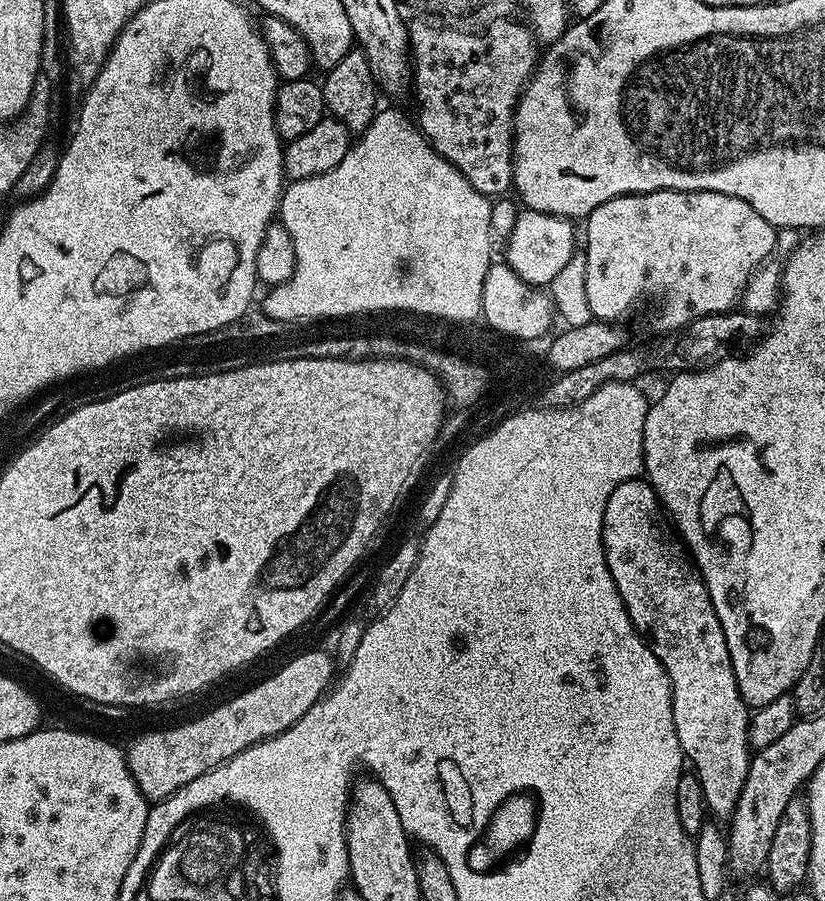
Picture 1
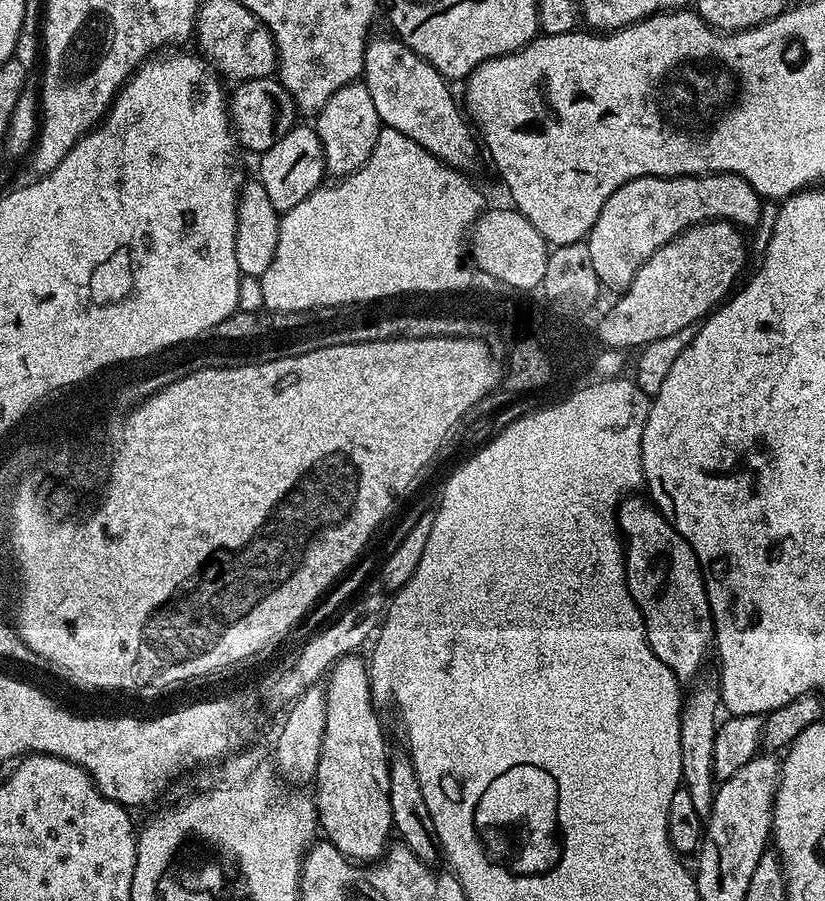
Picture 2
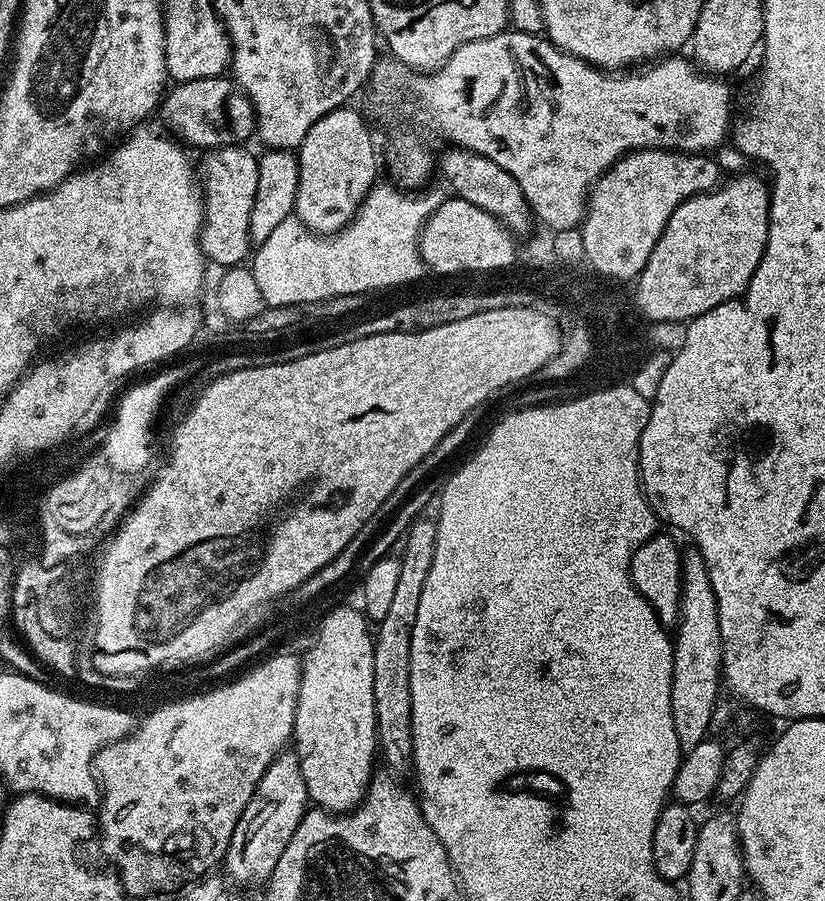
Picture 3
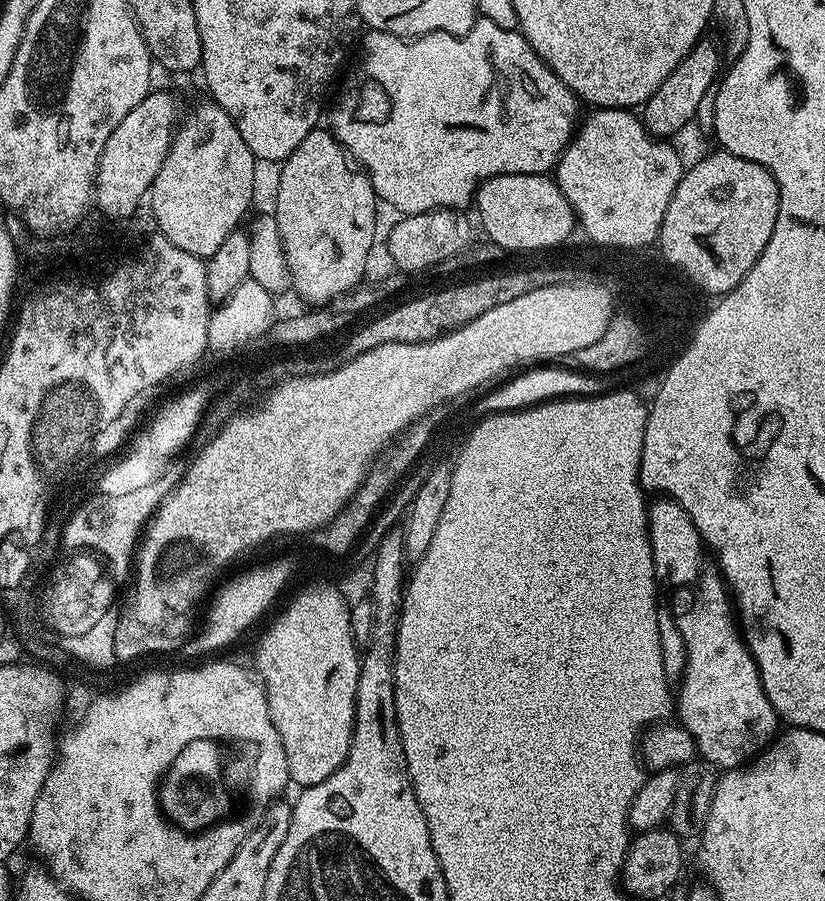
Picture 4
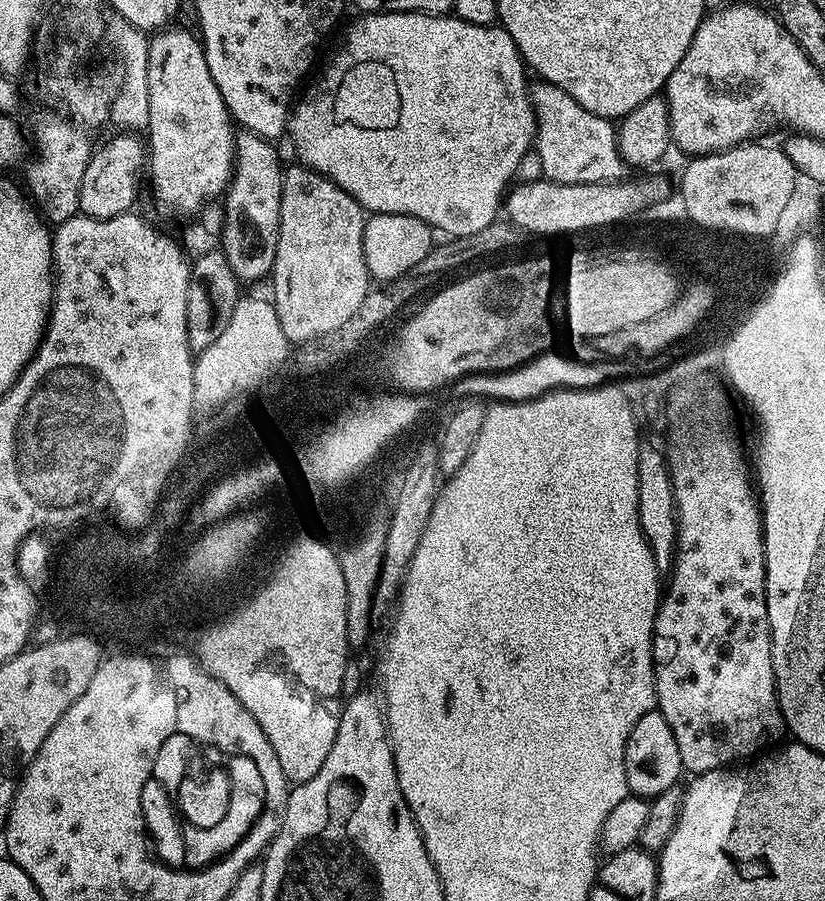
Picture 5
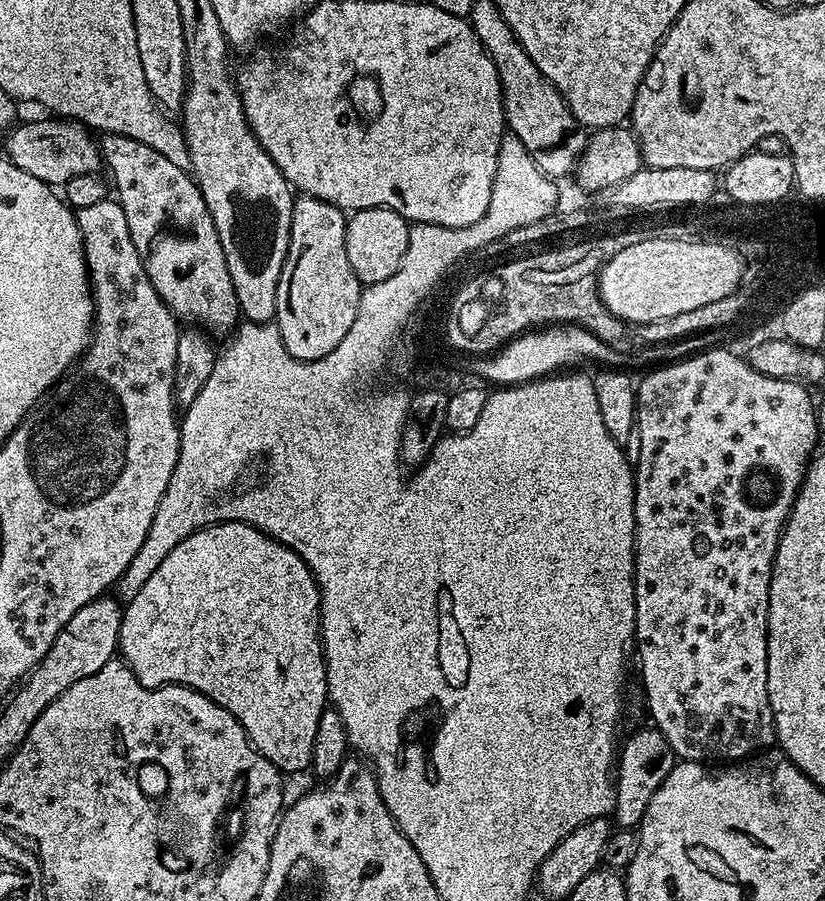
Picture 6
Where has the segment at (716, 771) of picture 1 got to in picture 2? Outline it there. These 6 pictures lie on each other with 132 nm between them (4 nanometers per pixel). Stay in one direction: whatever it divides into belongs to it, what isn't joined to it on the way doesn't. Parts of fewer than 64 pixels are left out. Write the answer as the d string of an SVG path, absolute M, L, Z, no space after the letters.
M625 496L616 513L616 523L626 541L624 573L628 589L642 614L650 650L670 666L677 680L695 681L714 644L712 611L704 575L690 542L666 522L655 504L641 496Z

